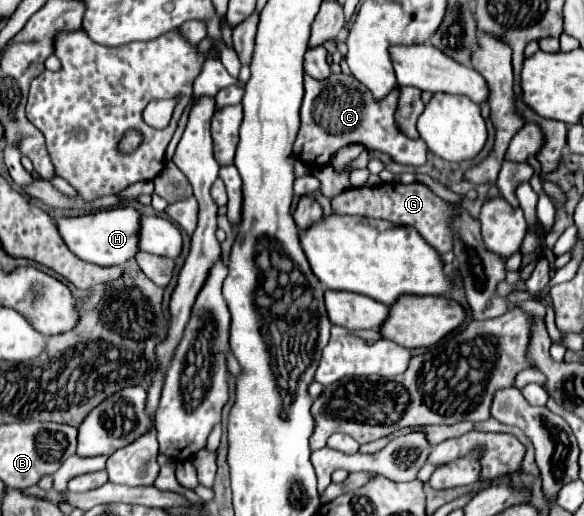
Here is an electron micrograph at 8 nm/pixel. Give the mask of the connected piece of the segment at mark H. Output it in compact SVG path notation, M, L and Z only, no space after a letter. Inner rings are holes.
M119 206L109 210L99 210L95 214L83 214L77 218L59 218L57 228L65 244L81 260L99 266L123 266L127 260L135 258L139 252L139 218L141 214L131 206Z

